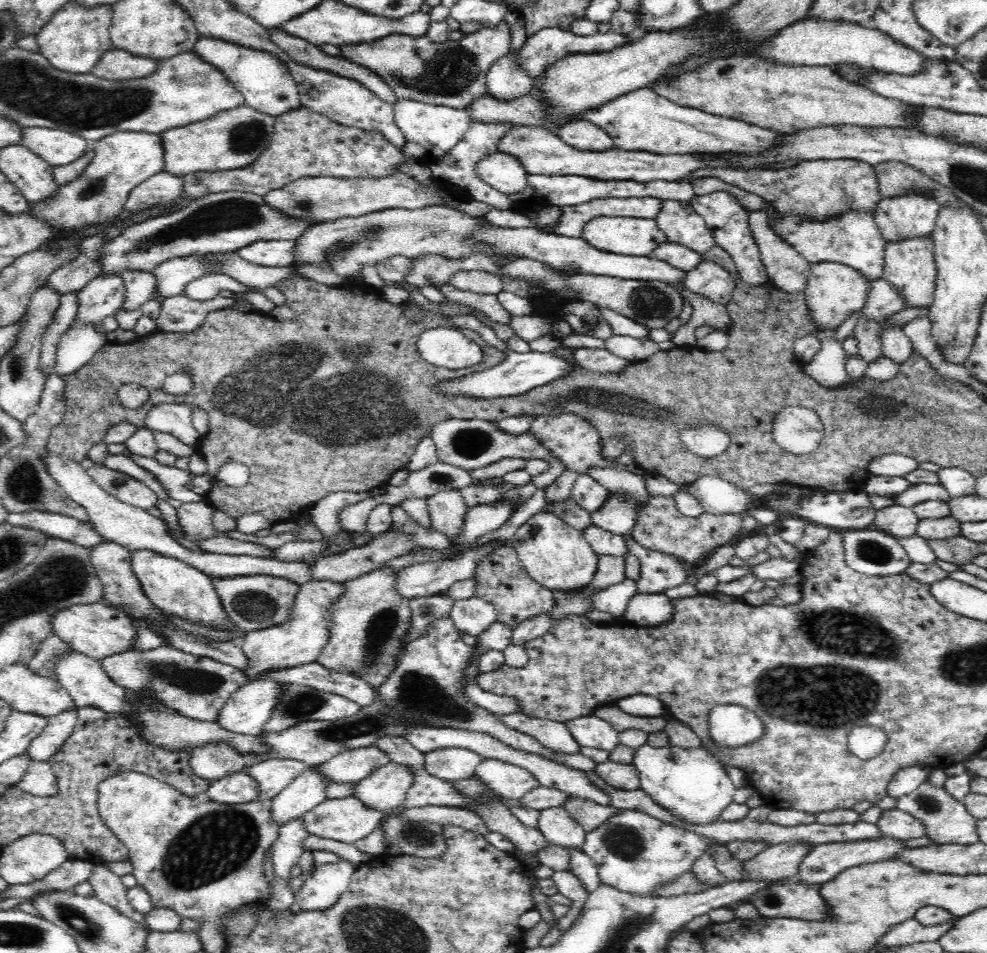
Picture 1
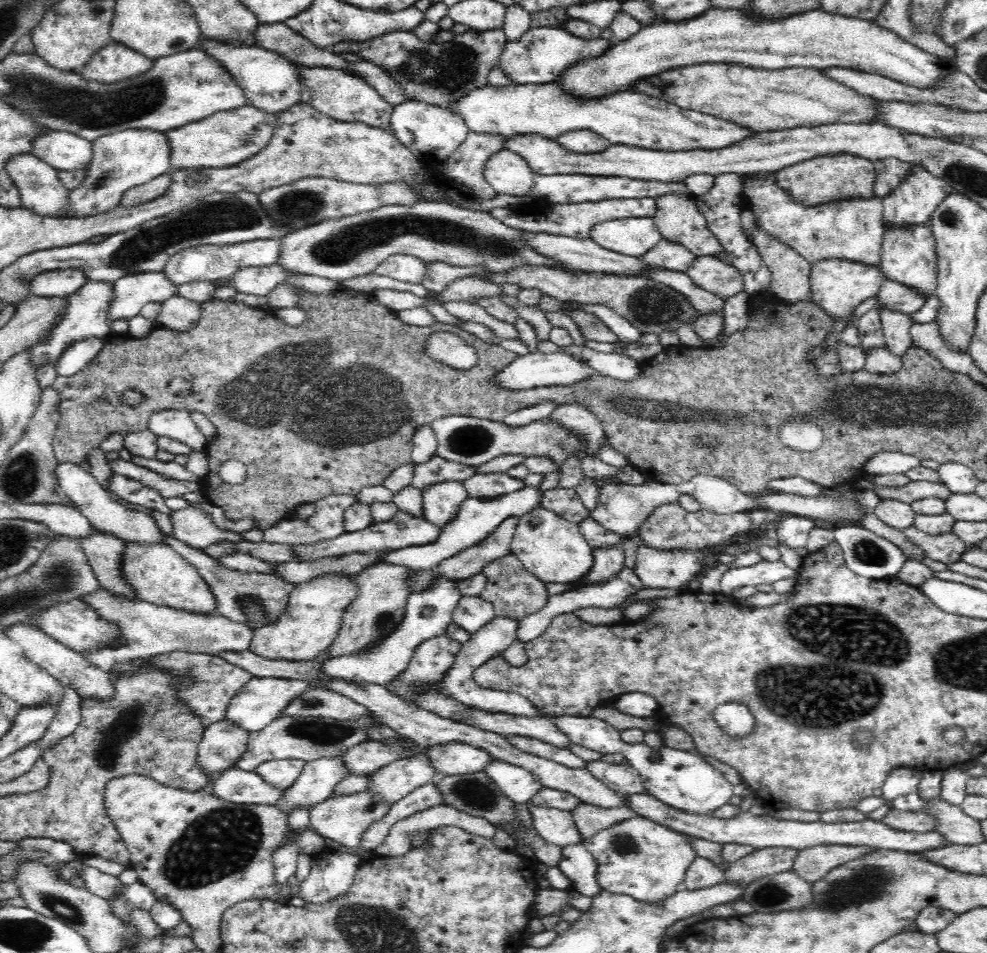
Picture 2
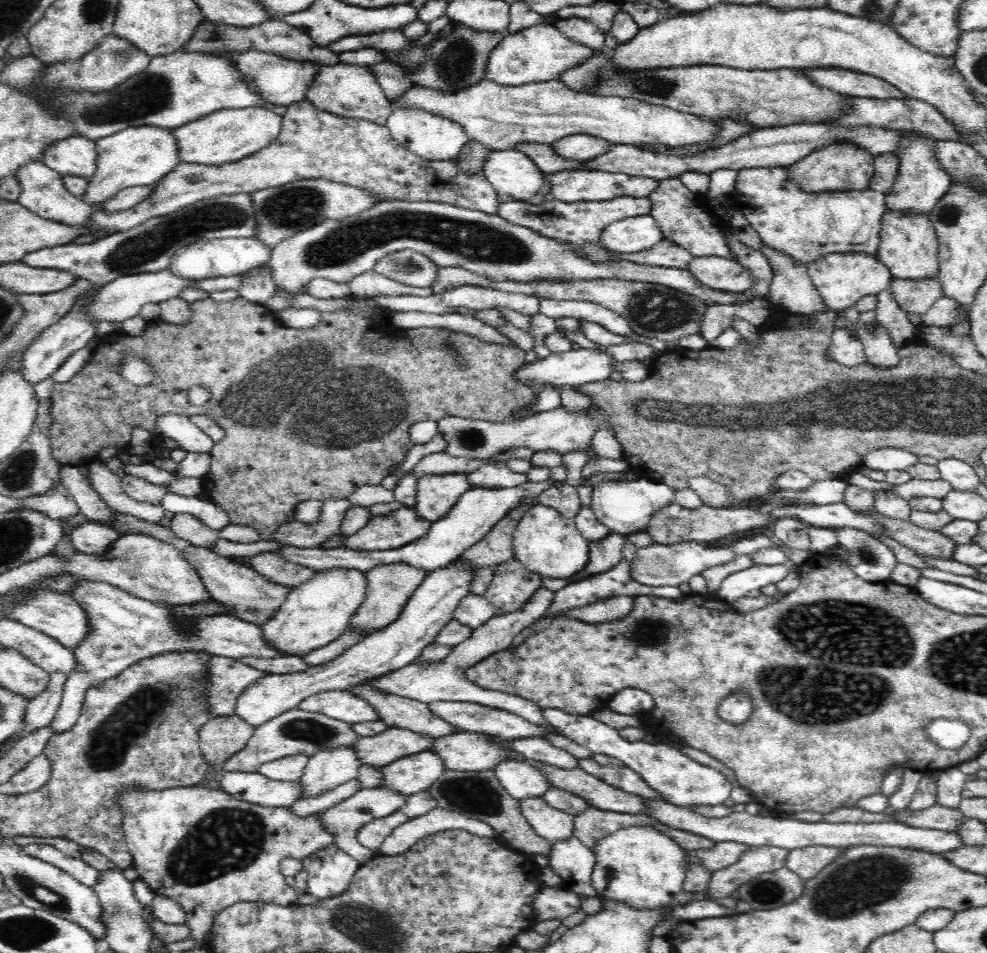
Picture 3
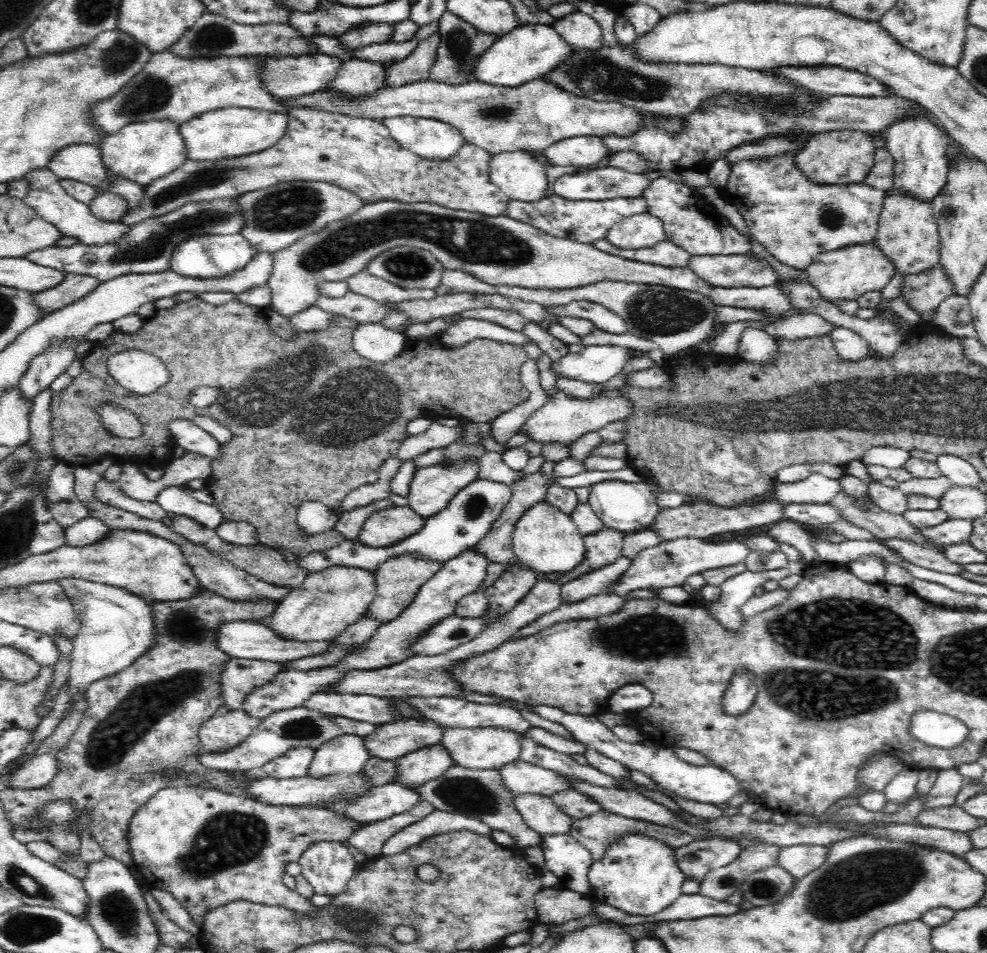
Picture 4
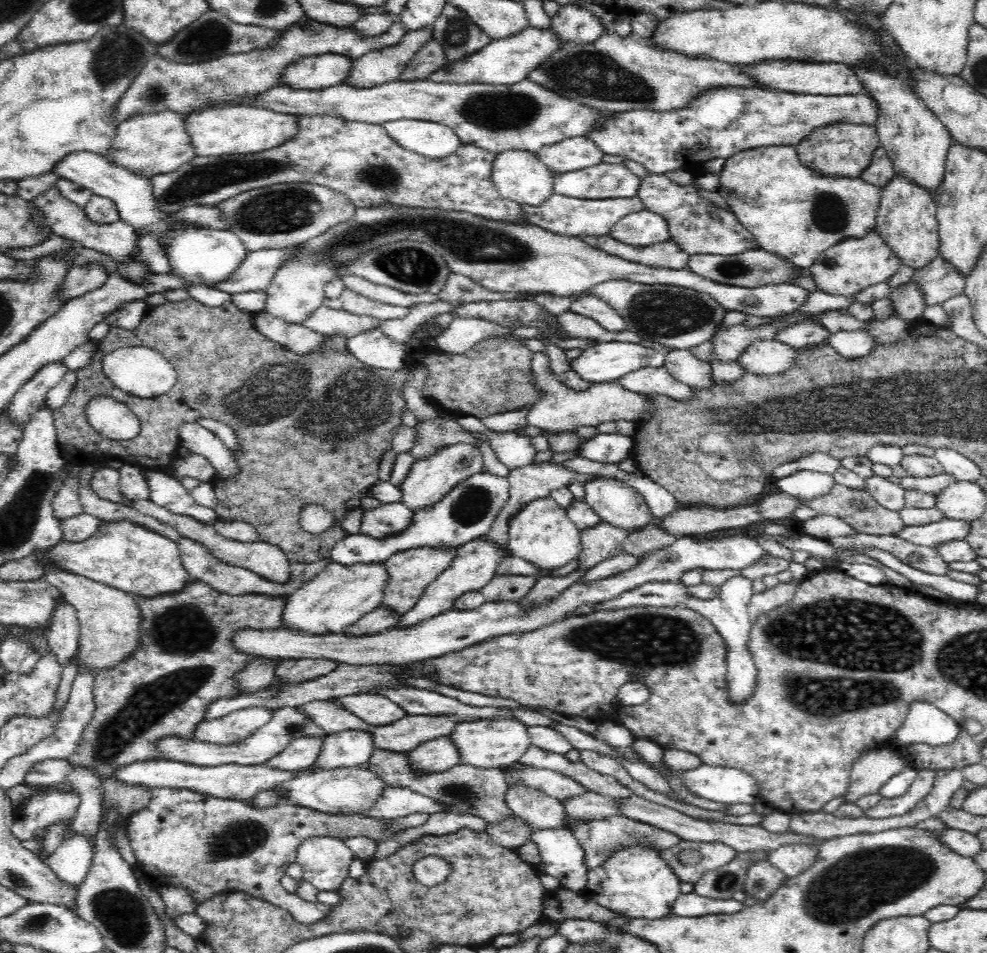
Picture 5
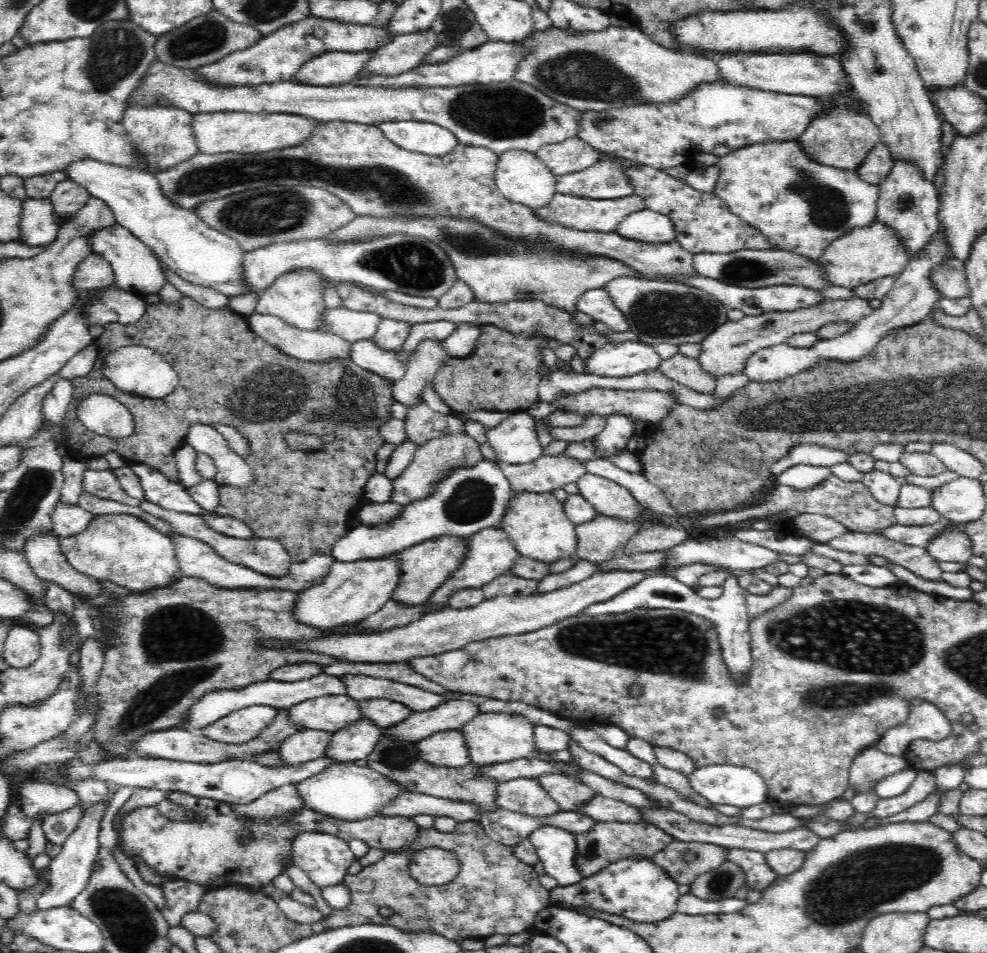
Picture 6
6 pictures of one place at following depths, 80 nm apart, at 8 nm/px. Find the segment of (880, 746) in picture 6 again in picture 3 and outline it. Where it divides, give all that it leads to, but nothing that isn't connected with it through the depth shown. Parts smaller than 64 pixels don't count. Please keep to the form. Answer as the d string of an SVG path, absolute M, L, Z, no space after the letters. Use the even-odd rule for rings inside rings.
M932 719L924 728L932 743L947 749L959 749L971 738L971 729L961 720Z

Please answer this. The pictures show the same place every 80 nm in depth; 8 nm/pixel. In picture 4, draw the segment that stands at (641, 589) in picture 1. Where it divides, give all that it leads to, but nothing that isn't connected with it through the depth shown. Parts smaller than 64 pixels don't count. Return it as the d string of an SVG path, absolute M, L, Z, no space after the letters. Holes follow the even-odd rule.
M686 537L676 540L663 541L662 543L644 548L631 561L630 568L619 576L619 579L606 590L606 594L618 594L625 596L630 591L639 588L654 587L666 588L666 586L681 586L688 576L700 574L705 570L714 570L724 566L736 566L742 564L748 558L752 550L746 541L725 541L722 543L707 542L704 539Z

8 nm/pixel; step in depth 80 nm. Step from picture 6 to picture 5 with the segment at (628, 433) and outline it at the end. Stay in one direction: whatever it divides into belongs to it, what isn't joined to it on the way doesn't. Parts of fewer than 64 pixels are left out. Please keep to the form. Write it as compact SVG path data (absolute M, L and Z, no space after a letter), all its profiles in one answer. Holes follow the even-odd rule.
M614 432L598 433L581 446L580 456L601 463L619 463L632 455L633 442L630 435Z

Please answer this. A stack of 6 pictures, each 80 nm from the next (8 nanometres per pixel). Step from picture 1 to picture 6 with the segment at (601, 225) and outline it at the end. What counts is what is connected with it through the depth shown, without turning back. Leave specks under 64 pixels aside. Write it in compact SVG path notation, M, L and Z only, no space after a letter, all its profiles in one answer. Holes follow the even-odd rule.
M644 209L626 216L618 228L619 235L649 244L668 243L675 238L672 220L668 215Z

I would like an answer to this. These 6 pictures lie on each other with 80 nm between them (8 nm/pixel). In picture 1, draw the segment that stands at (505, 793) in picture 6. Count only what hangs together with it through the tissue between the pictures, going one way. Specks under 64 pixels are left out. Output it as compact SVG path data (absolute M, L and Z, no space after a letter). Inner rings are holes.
M562 807L542 810L537 829L551 844L567 849L582 846L587 833Z

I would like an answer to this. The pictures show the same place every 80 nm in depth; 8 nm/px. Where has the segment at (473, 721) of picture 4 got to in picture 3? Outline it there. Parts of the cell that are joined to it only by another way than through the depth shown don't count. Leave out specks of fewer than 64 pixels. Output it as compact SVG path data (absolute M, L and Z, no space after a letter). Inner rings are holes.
M439 700L429 702L427 705L436 716L439 716L439 718L446 721L446 723L458 727L460 730L485 733L486 735L492 735L494 738L500 738L508 742L512 742L514 739L529 737L540 737L545 739L547 736L554 734L550 733L550 730L538 727L538 725L534 725L530 723L529 720L523 719L521 716L515 715L510 711L487 707L478 703Z

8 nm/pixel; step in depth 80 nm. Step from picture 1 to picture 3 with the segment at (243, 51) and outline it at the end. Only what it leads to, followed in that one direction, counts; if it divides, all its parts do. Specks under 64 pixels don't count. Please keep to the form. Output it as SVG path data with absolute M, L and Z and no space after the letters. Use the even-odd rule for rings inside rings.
M252 50L226 54L226 57L236 63L234 67L240 69L240 73L242 73L242 77L248 83L248 87L260 94L264 101L285 107L306 99L306 90L314 82L314 78L320 72L320 68L323 68L320 63L297 61L272 53Z

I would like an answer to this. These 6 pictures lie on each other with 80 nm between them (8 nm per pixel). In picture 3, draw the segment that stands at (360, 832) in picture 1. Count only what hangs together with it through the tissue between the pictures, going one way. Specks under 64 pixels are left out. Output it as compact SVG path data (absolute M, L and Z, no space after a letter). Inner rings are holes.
M390 788L361 789L357 794L343 801L340 805L321 811L318 815L320 815L320 821L326 827L326 831L334 835L334 843L352 856L359 864L364 864L373 859L375 855L369 848L360 844L357 839L357 832L360 827L372 822L374 819L384 818L397 812L406 805L408 798L409 796L403 796Z

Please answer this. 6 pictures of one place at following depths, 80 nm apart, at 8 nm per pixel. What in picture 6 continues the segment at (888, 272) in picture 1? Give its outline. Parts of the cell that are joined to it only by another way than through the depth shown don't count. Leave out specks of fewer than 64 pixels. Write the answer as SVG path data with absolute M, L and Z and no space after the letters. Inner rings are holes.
M896 159L890 174L879 185L879 199L877 204L878 220L890 225L896 235L902 239L909 258L918 256L935 235L940 226L938 220L938 190L930 179L918 169L916 163L908 163L902 159Z

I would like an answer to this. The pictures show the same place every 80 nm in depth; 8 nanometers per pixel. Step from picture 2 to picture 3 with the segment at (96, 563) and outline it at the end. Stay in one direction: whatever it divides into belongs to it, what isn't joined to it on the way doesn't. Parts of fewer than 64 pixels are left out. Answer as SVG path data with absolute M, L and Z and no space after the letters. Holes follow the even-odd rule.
M88 520L71 531L69 535L71 545L80 553L88 555L103 555L121 536L115 529L103 522Z

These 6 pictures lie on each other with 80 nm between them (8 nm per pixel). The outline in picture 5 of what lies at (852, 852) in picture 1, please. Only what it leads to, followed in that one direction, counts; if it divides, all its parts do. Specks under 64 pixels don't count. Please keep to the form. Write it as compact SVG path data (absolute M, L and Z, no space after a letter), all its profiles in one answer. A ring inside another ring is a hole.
M817 843L810 844L786 844L786 846L780 846L768 853L768 861L778 870L782 871L786 877L798 877L802 872L810 869L810 866L814 866L816 862L816 855L818 852Z

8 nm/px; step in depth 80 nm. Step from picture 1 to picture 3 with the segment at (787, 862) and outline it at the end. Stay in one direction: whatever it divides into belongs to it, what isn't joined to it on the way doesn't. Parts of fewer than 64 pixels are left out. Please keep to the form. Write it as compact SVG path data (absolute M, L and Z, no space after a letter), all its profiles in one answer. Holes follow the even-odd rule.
M775 846L747 847L744 853L740 855L740 859L735 864L727 868L715 871L710 878L707 893L711 894L714 899L726 898L726 896L735 895L736 890L747 884L752 878L759 876L764 872L772 872L786 866L786 858L789 851Z

